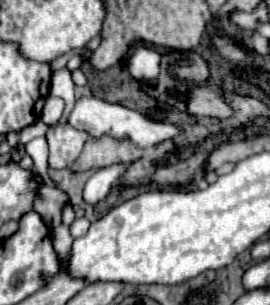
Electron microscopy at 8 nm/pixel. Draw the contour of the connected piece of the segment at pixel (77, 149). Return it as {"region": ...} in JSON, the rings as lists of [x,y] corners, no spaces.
{"region":[[[70,124],[52,126],[46,138],[50,144],[50,156],[48,156],[50,168],[66,168],[80,156],[82,146],[86,142],[86,134],[80,130],[72,130]]]}

